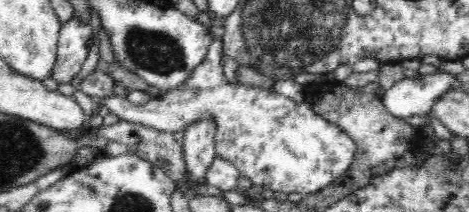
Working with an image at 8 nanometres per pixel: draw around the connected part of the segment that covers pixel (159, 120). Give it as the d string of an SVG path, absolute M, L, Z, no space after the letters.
M214 38L207 51L206 58L179 87L171 88L162 97L151 98L148 103L130 103L128 98L110 96L94 99L94 106L104 105L106 109L119 119L153 127L155 130L176 131L186 130L192 123L209 119L215 125L214 145L220 158L232 162L238 168L240 175L248 177L253 185L260 185L270 191L282 193L314 193L332 183L349 169L357 155L357 143L337 124L326 120L324 116L309 106L307 102L296 102L292 98L274 92L273 88L262 88L256 84L230 84L223 73L223 43L220 38Z

